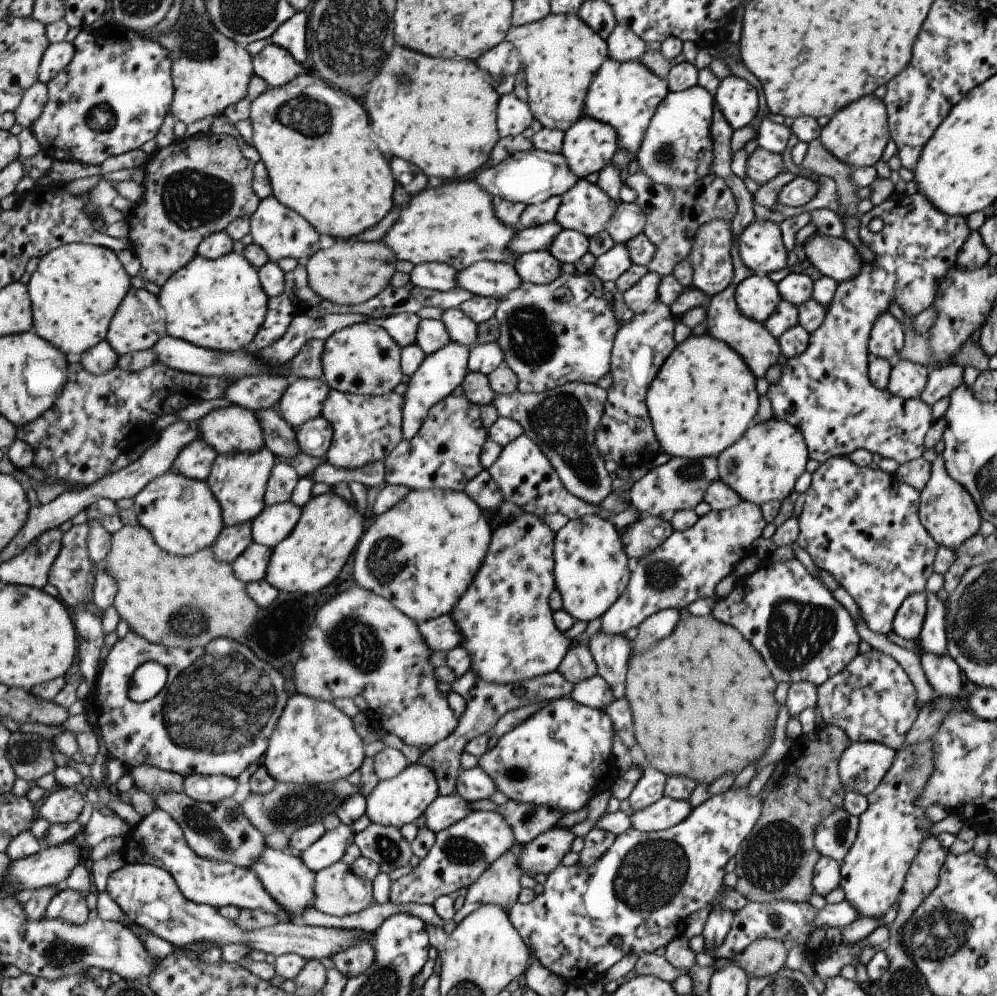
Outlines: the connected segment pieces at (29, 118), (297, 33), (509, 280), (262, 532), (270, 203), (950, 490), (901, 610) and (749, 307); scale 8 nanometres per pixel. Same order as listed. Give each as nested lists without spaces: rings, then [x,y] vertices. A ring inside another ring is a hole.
[[[39,80],[25,94],[19,108],[14,112],[16,122],[31,129],[36,120],[44,113],[49,102],[48,84]]]
[[[296,12],[287,22],[273,33],[271,42],[286,48],[301,64],[309,64],[311,54],[308,50],[310,15]]]
[[[479,261],[456,272],[456,286],[472,295],[499,300],[522,280],[511,262]]]
[[[292,500],[265,507],[252,522],[254,542],[274,549],[295,530],[301,515],[302,508]]]
[[[274,194],[262,199],[257,212],[250,218],[250,223],[253,242],[262,246],[273,262],[289,257],[297,258],[297,260],[310,259],[326,243],[324,236],[320,234],[316,226],[313,226],[312,222],[296,210],[285,206],[285,203],[282,203]]]
[[[938,455],[930,463],[930,473],[919,493],[918,517],[921,526],[931,535],[937,546],[954,551],[971,538],[979,528],[981,517],[969,493],[946,473],[943,459]]]
[[[911,593],[896,610],[891,632],[902,639],[916,641],[926,615],[925,593]]]
[[[749,274],[734,288],[734,299],[742,315],[763,323],[781,301],[776,284],[765,275]]]

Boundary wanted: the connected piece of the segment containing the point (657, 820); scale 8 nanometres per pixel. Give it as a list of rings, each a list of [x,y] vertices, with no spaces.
[[[662,796],[653,804],[641,810],[630,810],[627,814],[631,828],[646,833],[668,829],[670,826],[680,823],[691,809],[688,800],[675,800]]]

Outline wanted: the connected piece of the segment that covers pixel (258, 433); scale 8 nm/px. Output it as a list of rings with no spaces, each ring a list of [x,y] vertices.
[[[239,405],[213,409],[198,421],[200,438],[209,443],[220,454],[255,453],[267,447],[264,432],[256,413]]]

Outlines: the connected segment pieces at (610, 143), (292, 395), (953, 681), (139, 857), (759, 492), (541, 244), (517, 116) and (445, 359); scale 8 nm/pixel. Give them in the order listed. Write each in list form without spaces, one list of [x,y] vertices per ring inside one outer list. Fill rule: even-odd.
[[[581,116],[564,132],[560,153],[569,170],[583,179],[609,163],[617,146],[612,126]]]
[[[292,379],[279,402],[279,413],[293,428],[299,430],[308,420],[323,416],[330,390],[325,379]]]
[[[920,652],[920,665],[929,686],[937,695],[955,697],[961,688],[960,668],[947,654]]]
[[[156,807],[152,813],[142,817],[137,825],[124,836],[124,859],[127,863],[147,863],[169,871],[177,881],[181,892],[195,902],[223,909],[236,906],[240,909],[263,909],[281,918],[281,922],[291,922],[288,912],[265,888],[255,869],[201,858],[188,843],[180,823],[166,810]]]
[[[770,418],[751,425],[731,446],[716,456],[719,480],[738,494],[741,501],[757,506],[782,501],[794,490],[796,478],[805,471],[808,448],[802,434],[788,422]]]
[[[553,218],[549,222],[518,230],[508,244],[510,258],[517,253],[529,251],[547,251],[555,237],[563,230]]]
[[[512,92],[498,98],[496,106],[496,129],[500,137],[520,135],[531,124],[532,114],[525,101]]]
[[[450,340],[442,349],[425,355],[425,358],[418,364],[417,370],[409,377],[406,392],[403,394],[403,440],[415,437],[432,406],[451,395],[452,390],[462,383],[468,371],[466,367],[468,354],[467,347]]]

